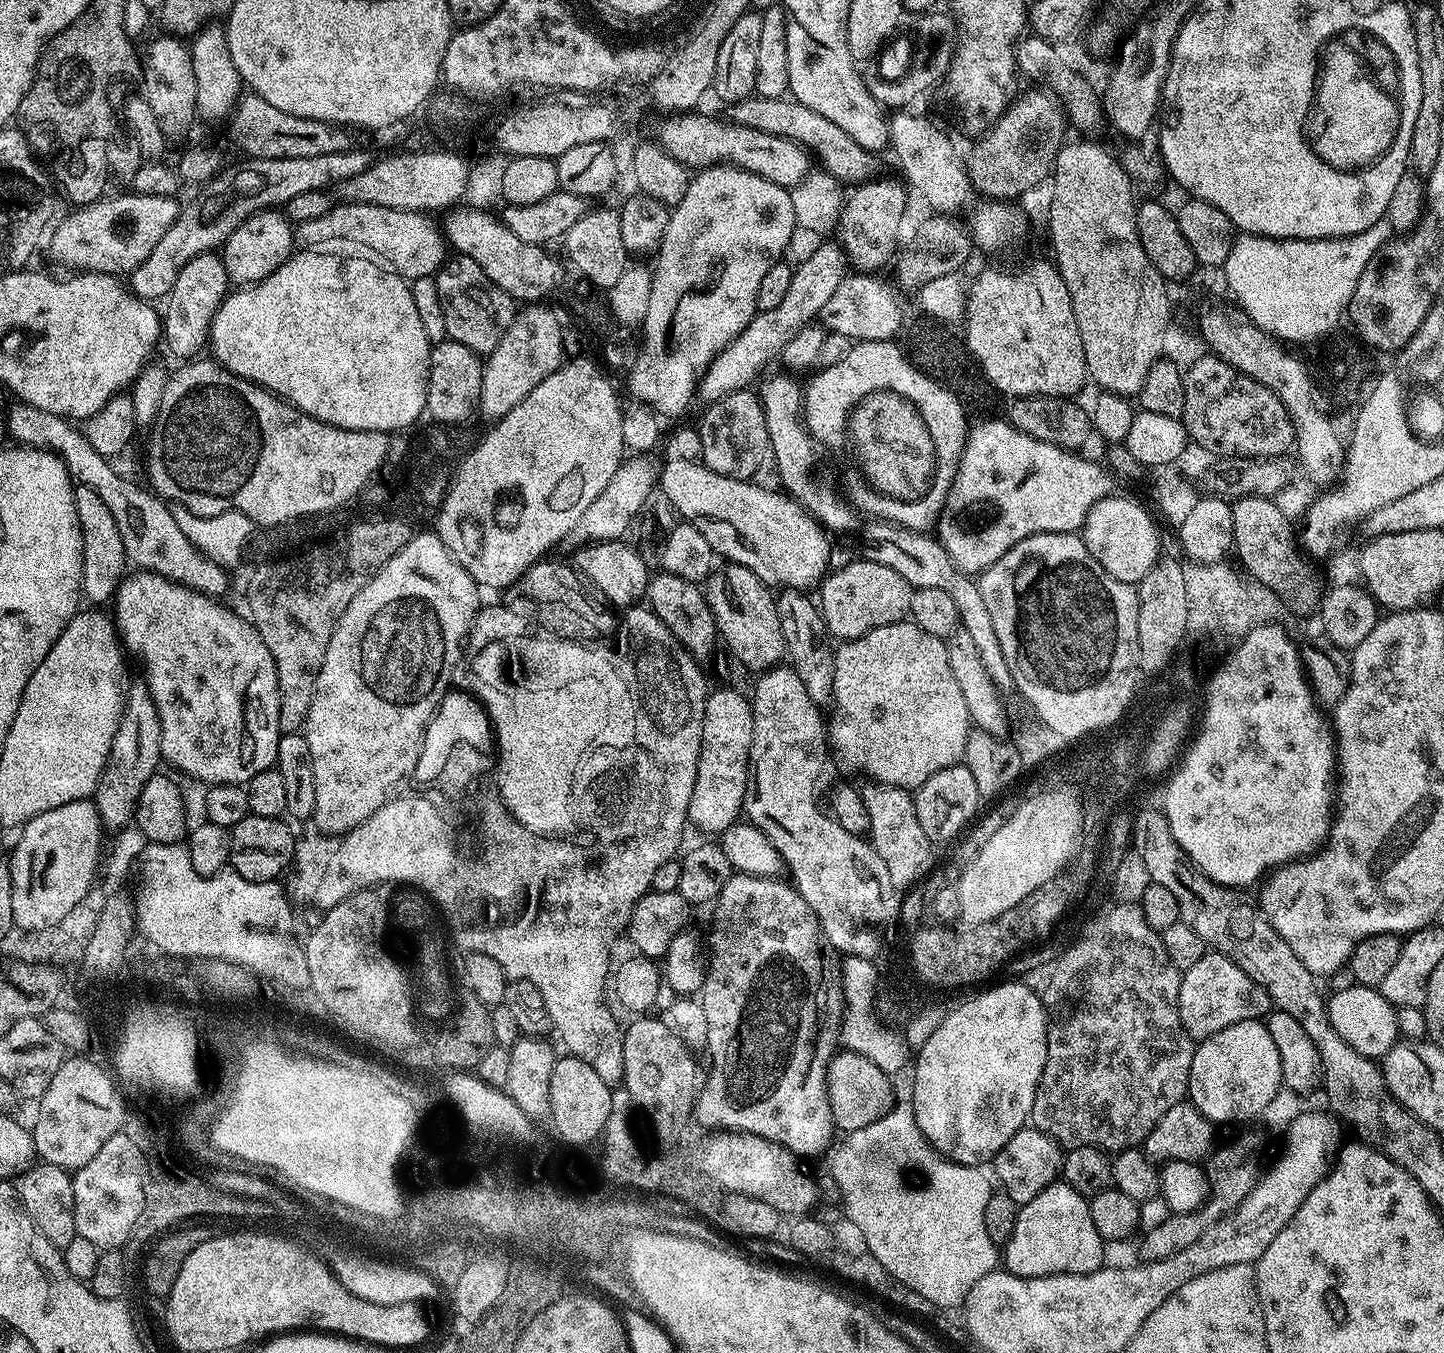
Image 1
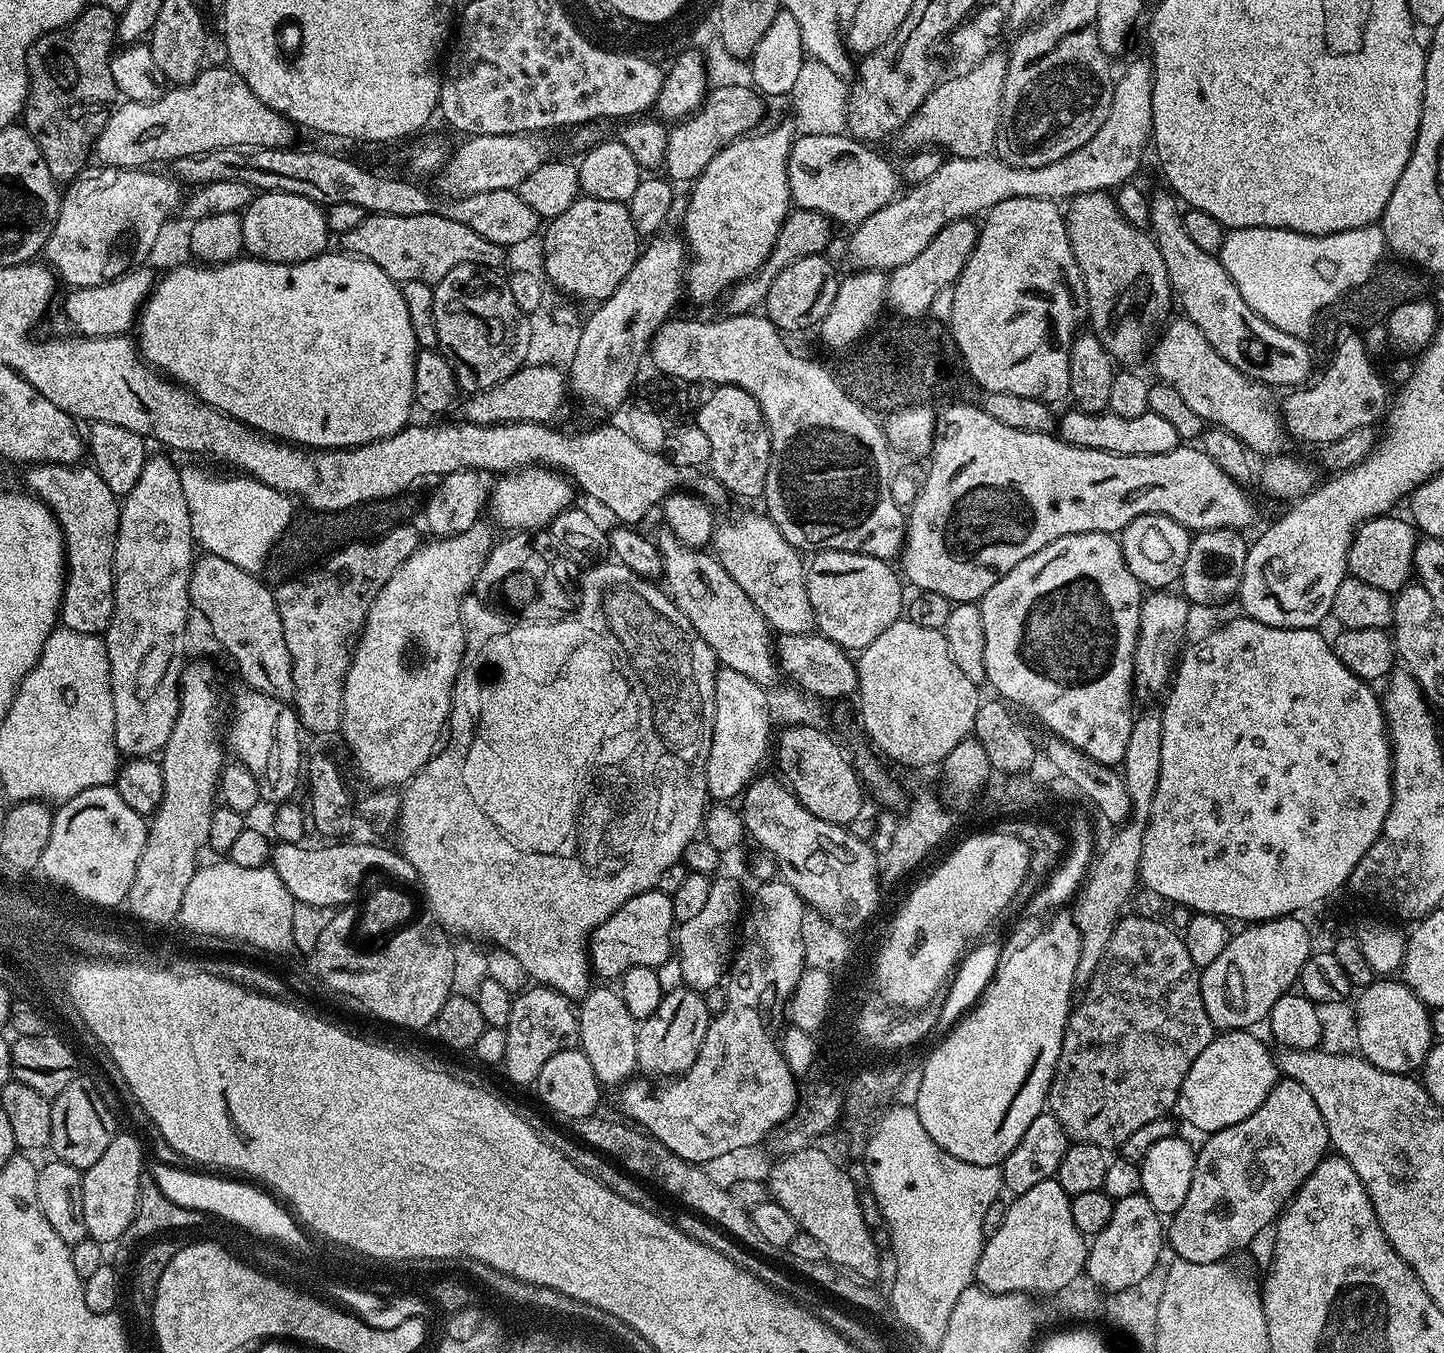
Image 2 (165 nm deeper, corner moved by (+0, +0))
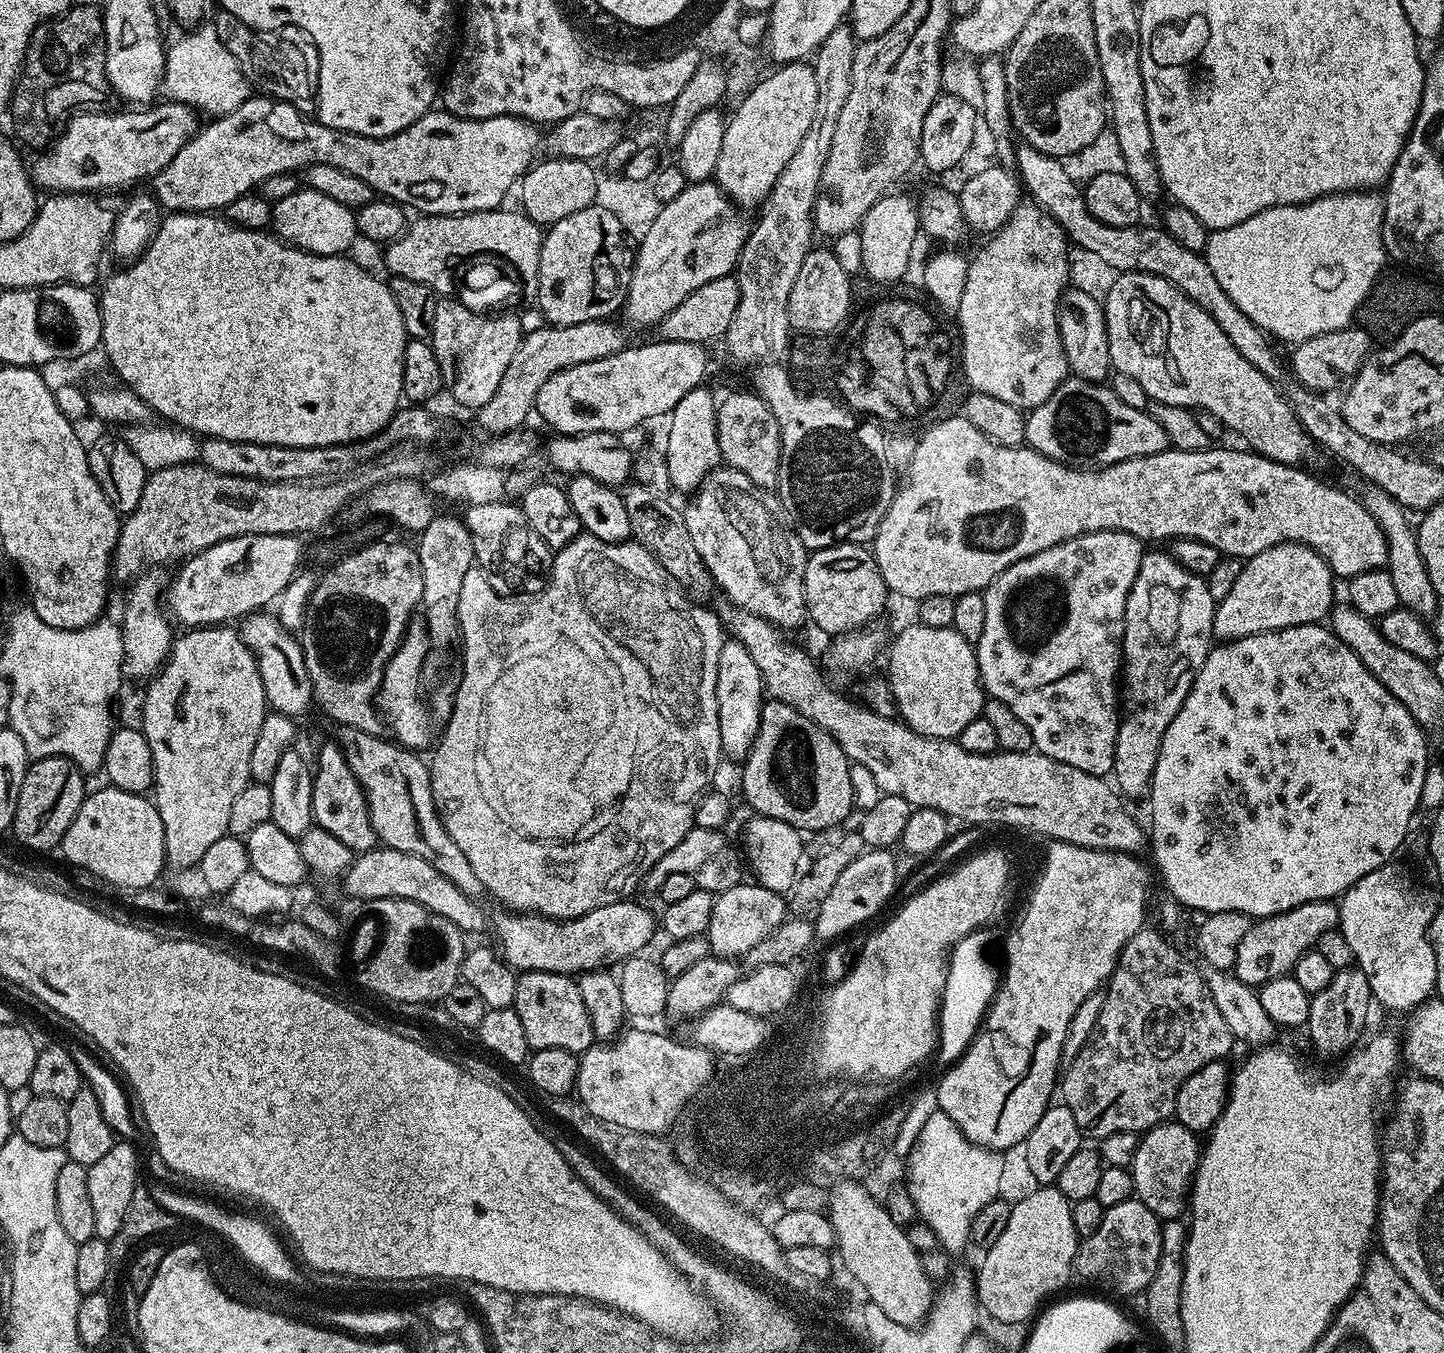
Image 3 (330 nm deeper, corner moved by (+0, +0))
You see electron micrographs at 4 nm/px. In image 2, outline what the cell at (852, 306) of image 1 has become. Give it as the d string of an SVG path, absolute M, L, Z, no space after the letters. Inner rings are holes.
M965 218L950 222L940 233L932 239L930 246L914 258L914 262L906 262L906 266L891 269L888 276L887 307L899 309L912 317L924 318L931 313L934 298L944 288L955 284L956 279L962 274L964 263L976 245L978 224L975 219Z

